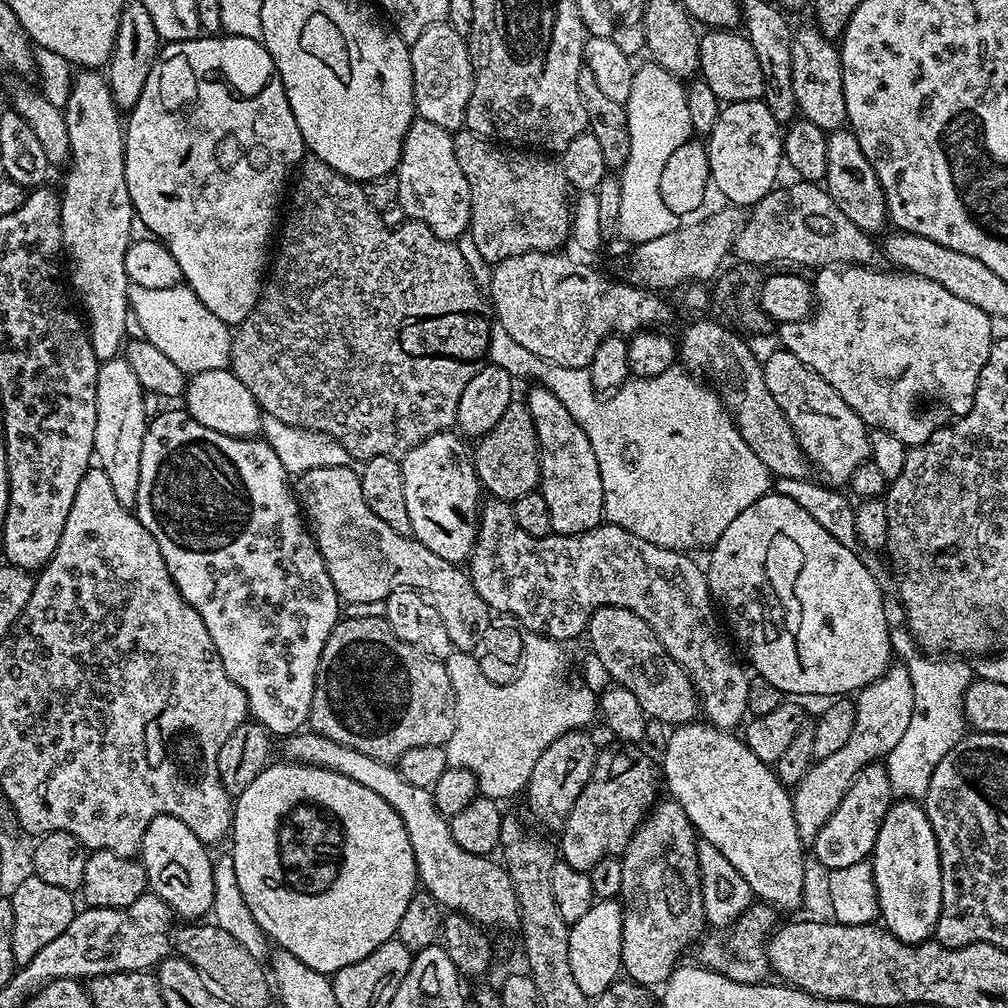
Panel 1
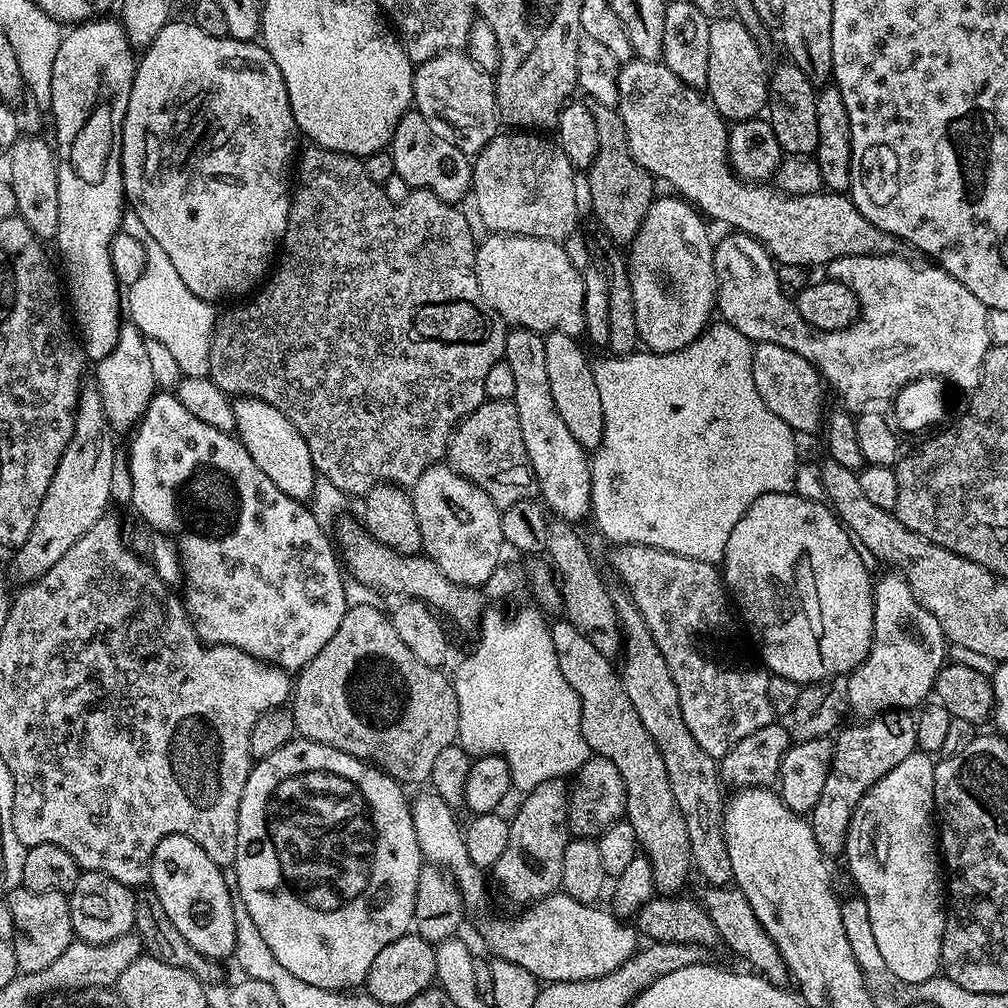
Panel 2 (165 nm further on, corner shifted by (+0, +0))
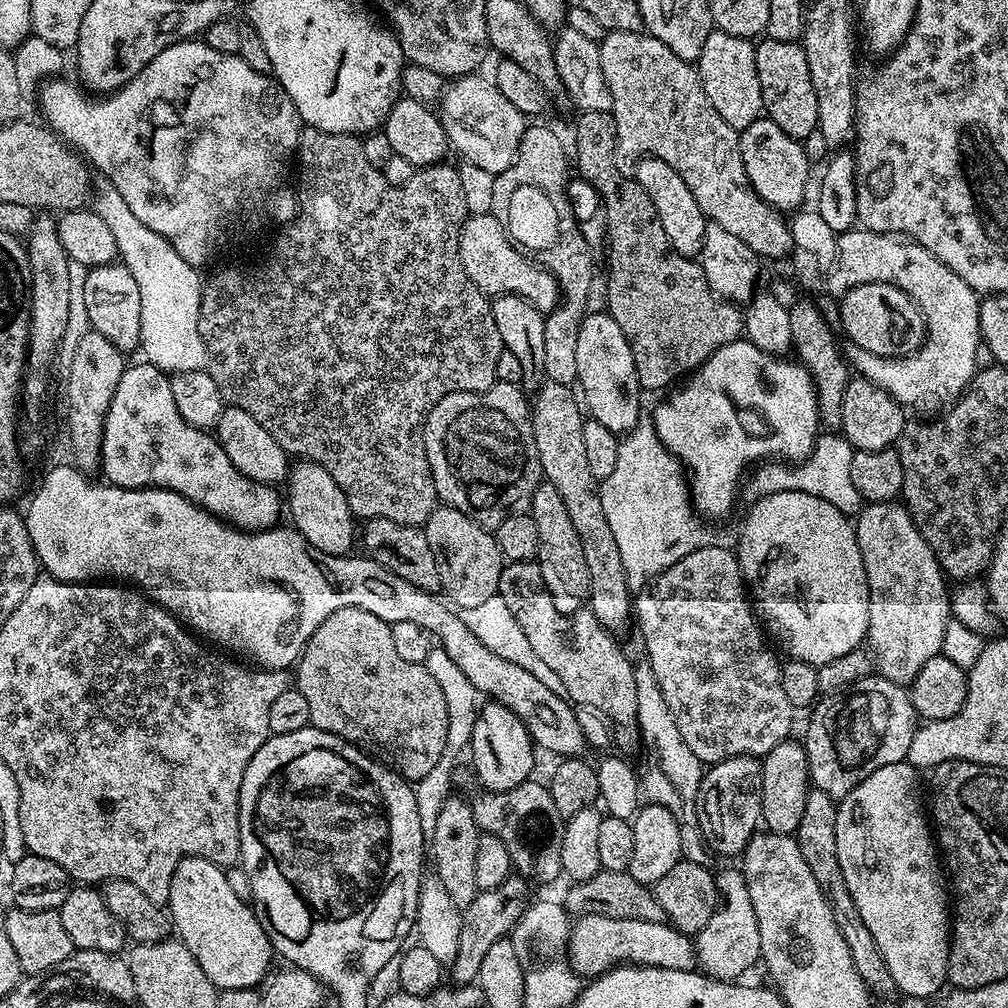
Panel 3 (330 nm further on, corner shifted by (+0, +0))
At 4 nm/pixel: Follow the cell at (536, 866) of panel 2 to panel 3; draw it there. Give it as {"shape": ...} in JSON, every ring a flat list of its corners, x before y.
{"shape":[[513,874,509,876,502,886,491,888,485,892,477,891,474,902,463,909,462,912,462,935,458,937,458,954,450,965,450,972,457,985,470,984,475,981,478,970,482,970,482,961,494,942,505,939,511,933,512,928,522,918,522,914,528,908,529,881,523,875]]}

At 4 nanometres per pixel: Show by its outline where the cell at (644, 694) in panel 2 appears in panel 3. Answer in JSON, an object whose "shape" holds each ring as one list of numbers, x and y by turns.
{"shape":[[545,379,531,397,532,429,534,442,538,446,540,470,543,479,553,484,558,494,562,494,562,503,570,513,570,522,574,522,574,530,578,530,578,542,582,546,582,558,586,558,586,574,590,578,587,607,609,632,621,634,634,624,634,594,628,588,626,570,622,570,618,542,602,510,600,484,598,476,596,480,592,473,588,440,584,437,585,413,577,393,568,388,571,387,565,381]]}

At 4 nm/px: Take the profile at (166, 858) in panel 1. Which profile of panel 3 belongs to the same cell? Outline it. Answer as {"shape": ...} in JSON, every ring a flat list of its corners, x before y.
{"shape":[[187,856,182,862,178,862,174,878,170,878,170,898,166,908,170,913,175,935,188,947,190,954,194,954,198,966,202,966,202,974,206,974,206,978,210,978,210,982,218,990,256,988,265,983,269,975,268,967,274,961,272,943,253,905,238,898,238,894,234,894,230,887,230,882,226,882,226,871,221,865,197,856]]}

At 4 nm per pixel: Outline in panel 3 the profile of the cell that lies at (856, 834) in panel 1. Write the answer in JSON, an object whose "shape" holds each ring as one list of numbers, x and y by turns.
{"shape":[[873,674,862,678,857,684,851,684,843,692,835,693,829,704,817,703,811,709,812,717,808,720,808,729,802,735,802,743,808,755,808,774,811,783,830,794,833,800,844,799,854,786,861,784,874,770,882,770,882,766,901,763,910,750,910,742,918,727,918,717,909,689,902,684,890,682,886,677]]}

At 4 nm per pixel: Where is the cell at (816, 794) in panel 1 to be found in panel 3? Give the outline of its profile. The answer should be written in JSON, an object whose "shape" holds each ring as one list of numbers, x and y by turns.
{"shape":[[900,502,887,504,865,503,860,515,855,517,856,541,862,554,862,562,868,579,868,597,870,598,870,622,868,623,867,643,874,657,874,668,879,675,895,684,911,685,913,678,930,662,930,658,941,655,946,626,952,616,949,581,940,567,934,550,912,521,907,507]]}

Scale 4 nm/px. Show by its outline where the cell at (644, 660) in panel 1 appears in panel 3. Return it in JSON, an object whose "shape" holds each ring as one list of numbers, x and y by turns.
{"shape":[[542,482,538,490,534,490,534,498,530,514,534,518,534,526,538,526,538,550,535,563,538,565,546,590,550,598,554,598,554,606,567,616,581,611,588,599,590,578,586,574,586,558,582,558,582,546,578,542,578,530,574,530,574,522,570,522,570,513,562,503,562,494,553,484]]}

